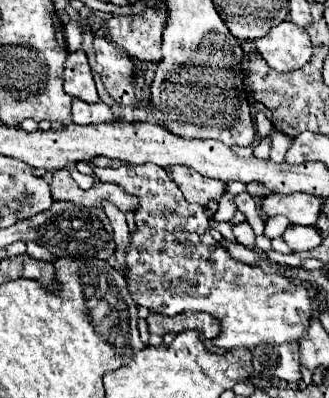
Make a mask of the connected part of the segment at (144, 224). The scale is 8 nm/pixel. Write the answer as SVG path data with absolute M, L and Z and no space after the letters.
M123 164L116 171L112 168L97 168L93 167L93 172L97 178L102 182L116 183L125 192L133 194L139 198L139 204L141 208L135 212L135 224L137 224L137 230L131 234L131 246L129 246L129 252L127 252L127 282L129 282L129 288L131 288L131 296L133 300L139 304L139 306L145 306L149 308L151 312L157 312L157 314L165 314L165 316L175 316L179 312L187 312L187 310L199 310L199 312L207 312L215 318L219 318L221 322L221 332L219 336L215 338L215 344L225 348L225 350L233 350L233 348L239 348L239 346L245 346L245 348L255 348L259 344L285 344L285 342L301 342L307 338L307 328L309 328L309 322L313 318L313 302L311 302L311 296L307 292L307 288L303 284L295 286L289 282L287 276L281 276L281 274L267 274L255 266L249 266L249 264L243 264L235 258L231 258L219 244L215 244L215 238L209 234L209 218L207 218L207 208L201 206L201 204L191 204L183 198L181 190L177 188L177 184L171 180L171 176L167 174L167 170L155 166L155 164L139 164L139 166L131 166L131 164Z

